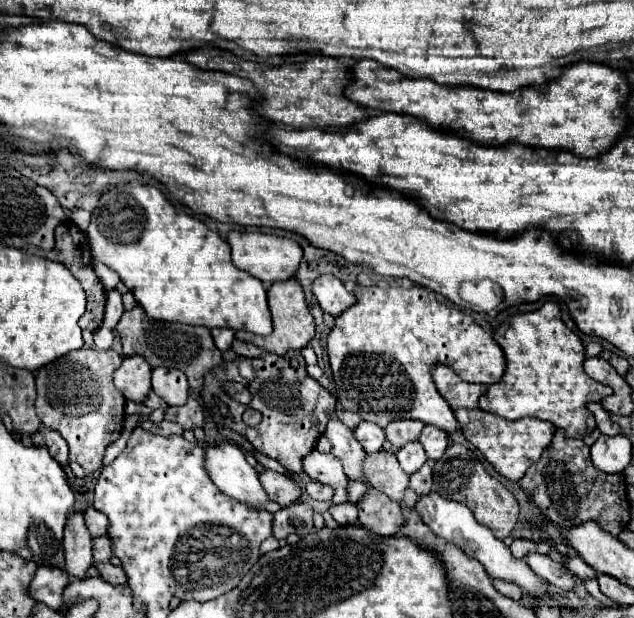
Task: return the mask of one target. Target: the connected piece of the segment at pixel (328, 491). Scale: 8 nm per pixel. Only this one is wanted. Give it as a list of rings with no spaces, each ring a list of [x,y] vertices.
[[[312,481],[306,485],[306,493],[318,501],[330,501],[334,497],[334,489],[330,485],[322,485],[322,483],[312,485]]]

